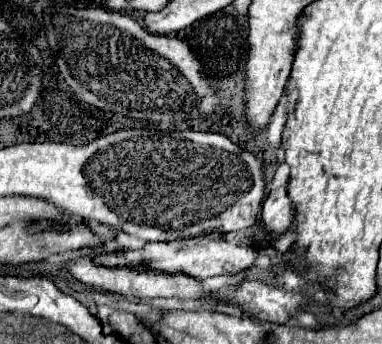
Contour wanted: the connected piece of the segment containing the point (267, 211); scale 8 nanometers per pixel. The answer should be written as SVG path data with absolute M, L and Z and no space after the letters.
M287 184L273 190L263 204L263 224L269 232L283 234L295 218L295 206L287 194Z

